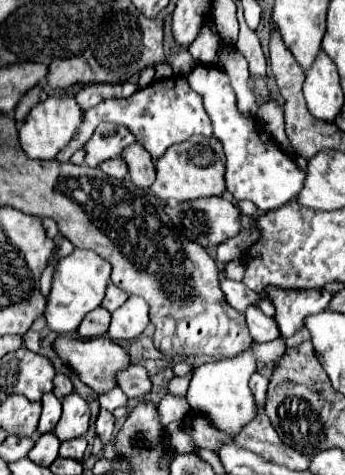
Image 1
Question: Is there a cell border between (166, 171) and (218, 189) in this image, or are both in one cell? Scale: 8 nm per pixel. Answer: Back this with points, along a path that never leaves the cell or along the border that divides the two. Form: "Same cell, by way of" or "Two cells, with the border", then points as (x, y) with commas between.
Same cell, by way of (178, 183)

